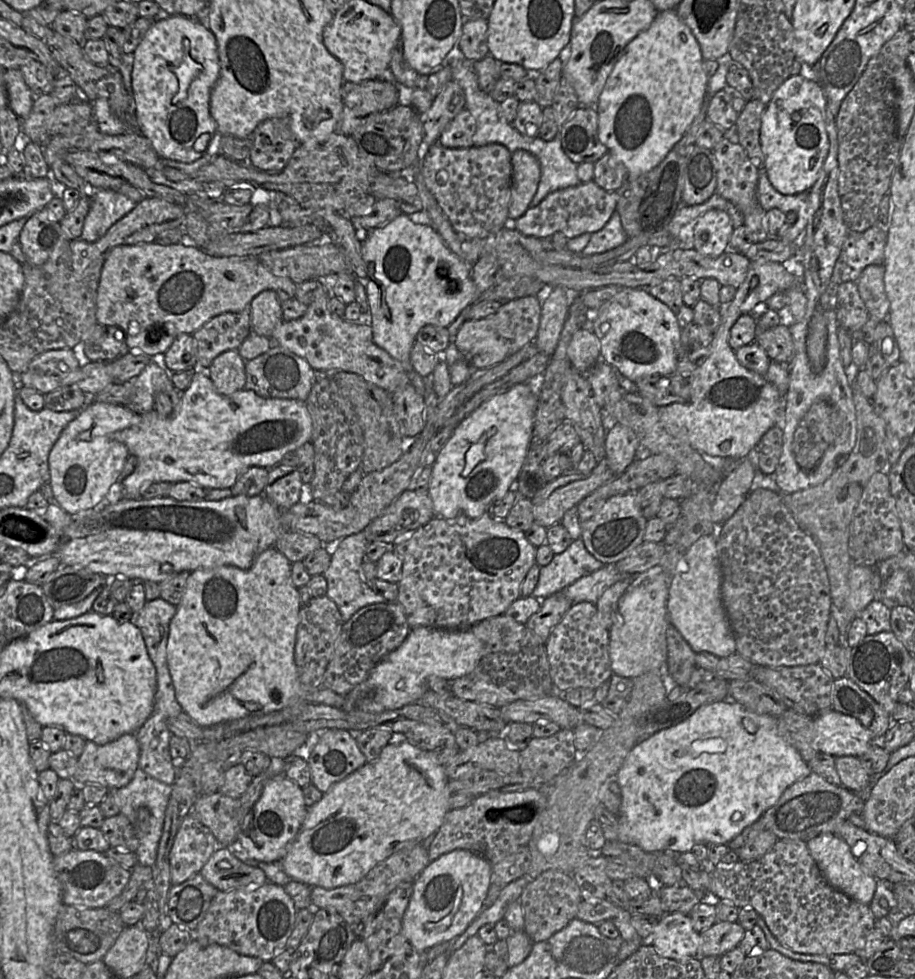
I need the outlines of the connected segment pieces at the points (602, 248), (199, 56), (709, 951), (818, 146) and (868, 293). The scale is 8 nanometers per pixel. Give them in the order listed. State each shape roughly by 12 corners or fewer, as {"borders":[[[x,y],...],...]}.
{"borders":[[[615,210],[591,234],[580,254],[600,254],[624,244],[628,236]],[[160,15],[133,54],[139,132],[192,163],[220,74],[205,22]],[[718,921],[700,933],[696,957],[719,956],[738,946],[745,930]],[[790,75],[761,118],[772,186],[809,191],[829,151],[826,96]],[[884,265],[866,267],[855,283],[870,317],[887,321]]]}

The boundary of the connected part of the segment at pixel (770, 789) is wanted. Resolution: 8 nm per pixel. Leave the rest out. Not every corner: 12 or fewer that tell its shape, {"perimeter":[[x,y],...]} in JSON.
{"perimeter":[[733,700],[637,743],[617,840],[727,845],[812,773]]}

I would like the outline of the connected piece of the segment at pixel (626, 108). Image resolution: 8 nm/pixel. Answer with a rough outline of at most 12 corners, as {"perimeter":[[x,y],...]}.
{"perimeter":[[675,9],[625,47],[595,109],[627,177],[657,166],[709,80]]}

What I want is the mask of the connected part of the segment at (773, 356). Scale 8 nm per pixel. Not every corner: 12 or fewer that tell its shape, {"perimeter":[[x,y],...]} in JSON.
{"perimeter":[[786,326],[757,333],[771,361],[789,364],[793,339]]}

